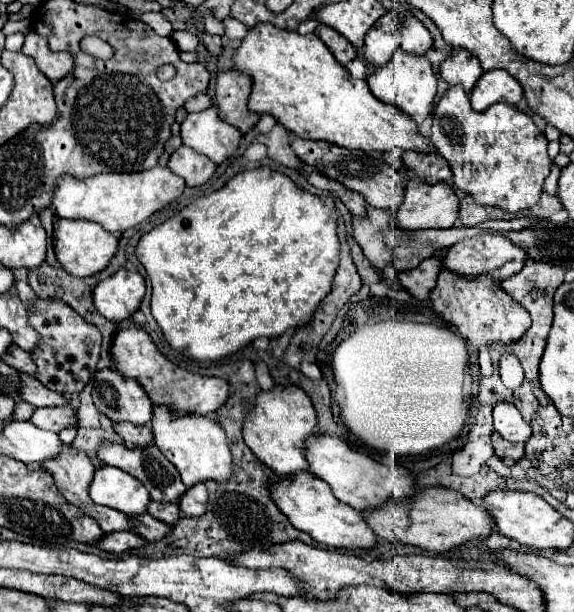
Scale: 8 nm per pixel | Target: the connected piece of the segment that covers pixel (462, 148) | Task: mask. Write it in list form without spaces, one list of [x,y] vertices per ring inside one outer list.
[[[461,85],[449,87],[447,93],[435,103],[431,113],[431,143],[447,159],[453,171],[453,185],[473,195],[479,205],[495,205],[505,211],[523,211],[533,207],[539,201],[543,191],[543,181],[549,175],[549,157],[547,157],[547,139],[537,129],[533,119],[519,111],[517,107],[495,103],[485,111],[475,111],[469,105],[469,95]]]

